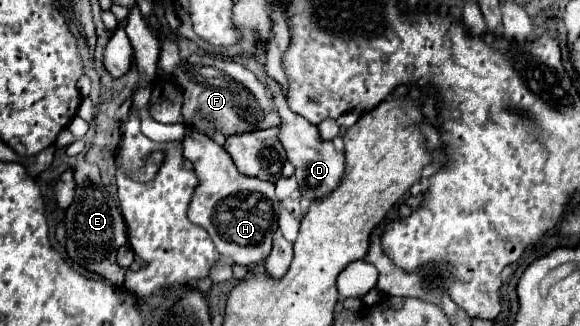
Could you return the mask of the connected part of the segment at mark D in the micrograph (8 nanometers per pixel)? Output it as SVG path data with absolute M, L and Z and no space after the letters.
M265 74L265 78L267 78L267 88L269 88L271 96L275 98L275 110L279 112L279 118L281 118L281 126L279 126L279 134L277 136L279 136L279 142L283 144L283 148L287 152L289 162L295 166L295 178L299 182L301 192L309 200L317 200L317 198L327 196L329 192L333 192L339 186L341 176L345 172L345 156L343 156L343 152L335 150L333 142L323 140L319 136L319 130L317 130L315 124L311 124L303 116L291 112L287 108L285 94L283 94L281 86L269 74Z

